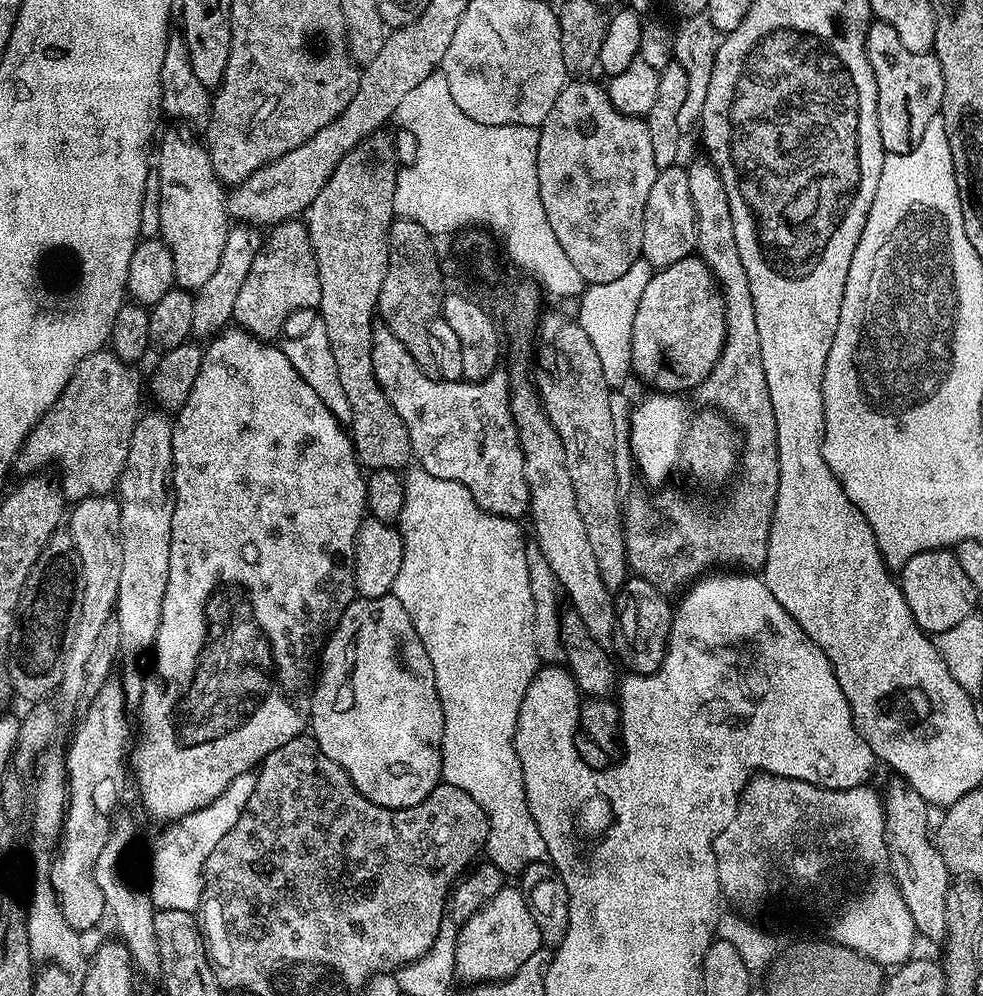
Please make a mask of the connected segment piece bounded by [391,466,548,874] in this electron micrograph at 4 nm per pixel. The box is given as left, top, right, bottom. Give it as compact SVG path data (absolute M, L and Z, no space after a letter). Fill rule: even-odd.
M419 466L407 469L404 476L402 514L398 521L400 537L404 543L402 570L398 570L398 578L394 578L391 595L396 596L398 602L402 602L403 608L406 609L406 614L410 614L410 622L414 622L414 630L430 658L430 666L434 666L436 689L438 690L438 698L442 702L442 714L444 715L444 733L440 743L440 775L443 783L458 786L458 790L466 790L466 794L470 794L470 798L474 798L474 802L478 802L478 806L482 806L482 810L488 816L487 859L505 874L523 873L525 866L543 861L548 855L546 842L542 842L542 833L538 831L538 822L534 822L534 818L530 814L530 806L526 802L526 790L522 782L522 766L516 757L516 747L512 745L522 698L542 664L536 656L536 647L534 646L536 607L534 606L534 598L530 594L529 545L524 544L524 532L519 528L520 526L517 521L507 520L505 516L495 516L482 510L478 506L478 502L474 502L470 490L466 490L466 486L446 478L434 478L434 474L430 474Z

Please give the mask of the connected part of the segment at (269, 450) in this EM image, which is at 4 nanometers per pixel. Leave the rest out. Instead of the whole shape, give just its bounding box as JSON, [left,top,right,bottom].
[130,330,366,822]

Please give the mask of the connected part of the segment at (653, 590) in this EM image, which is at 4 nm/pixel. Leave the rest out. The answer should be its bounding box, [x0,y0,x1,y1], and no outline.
[614,575,673,674]

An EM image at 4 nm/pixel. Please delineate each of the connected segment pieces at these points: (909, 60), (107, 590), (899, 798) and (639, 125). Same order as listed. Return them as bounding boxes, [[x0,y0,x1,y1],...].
[[866,19,944,156],[59,494,122,697],[882,778,950,940],[538,78,658,285]]

